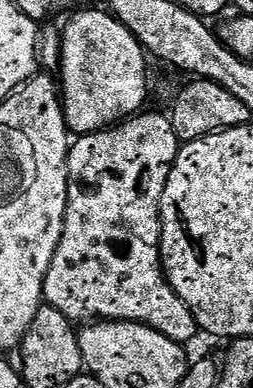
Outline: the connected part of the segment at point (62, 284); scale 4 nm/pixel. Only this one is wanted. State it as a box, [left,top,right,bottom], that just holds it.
[43,111,198,346]

